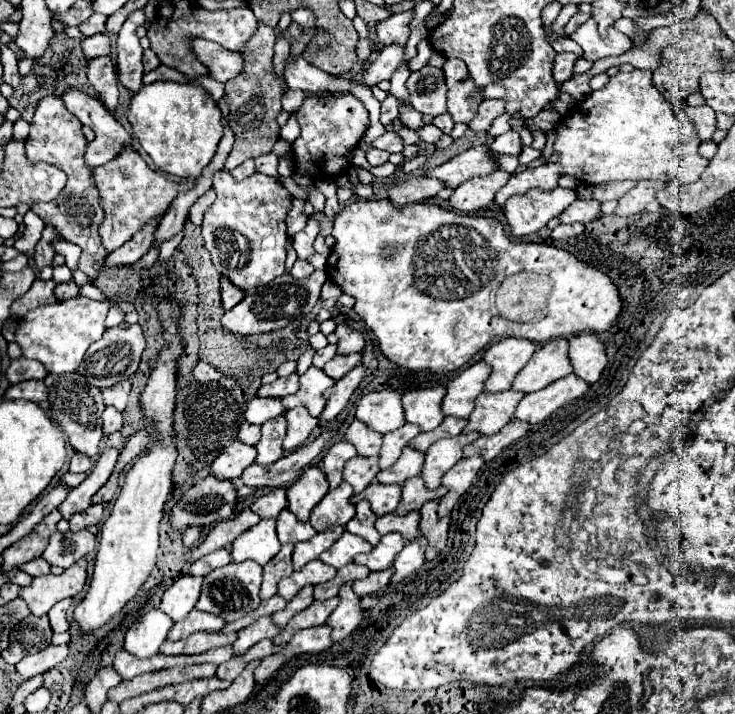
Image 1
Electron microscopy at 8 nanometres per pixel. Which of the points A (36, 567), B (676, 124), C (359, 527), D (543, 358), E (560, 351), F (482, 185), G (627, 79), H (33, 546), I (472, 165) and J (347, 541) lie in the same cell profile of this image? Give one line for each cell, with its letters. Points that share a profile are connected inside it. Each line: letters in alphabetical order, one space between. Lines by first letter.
A
B G
C
D E
F
H
I
J

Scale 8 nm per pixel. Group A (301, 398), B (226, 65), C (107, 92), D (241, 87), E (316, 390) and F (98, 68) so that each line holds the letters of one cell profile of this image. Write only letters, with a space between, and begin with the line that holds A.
A E
B
C F
D

